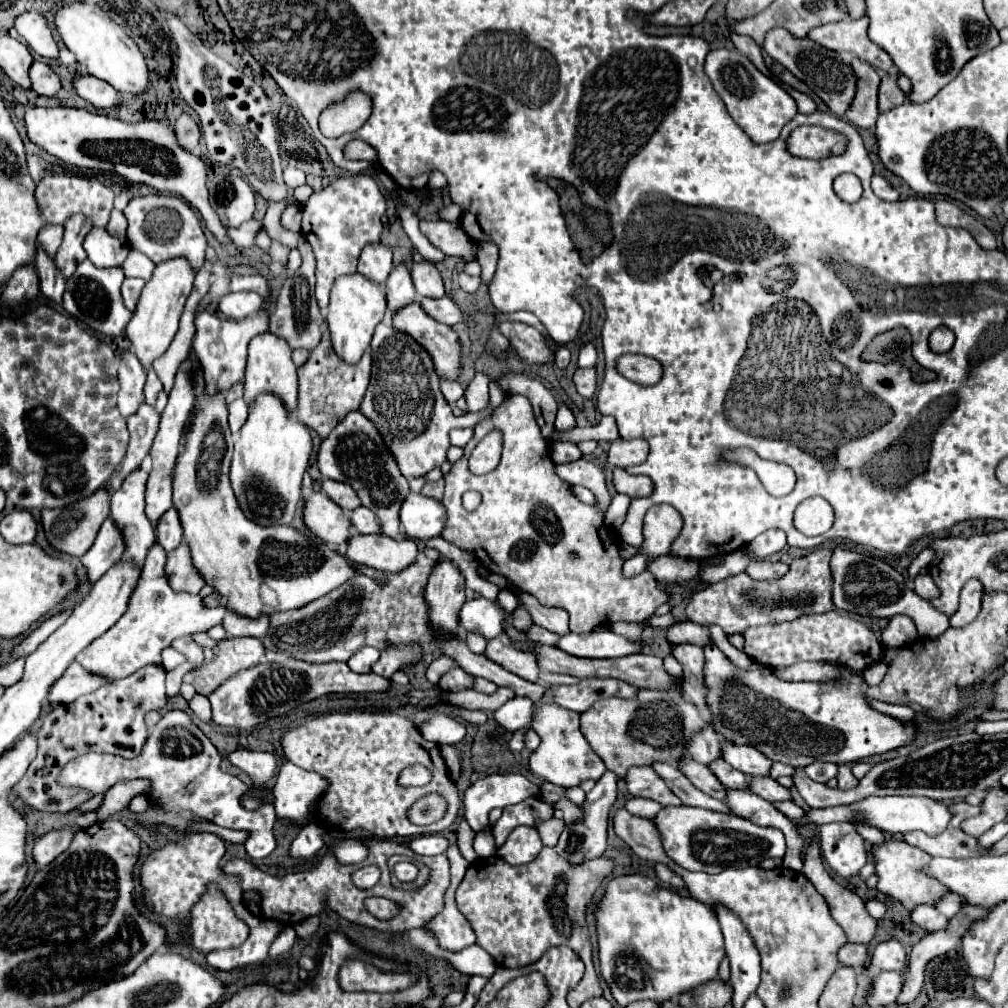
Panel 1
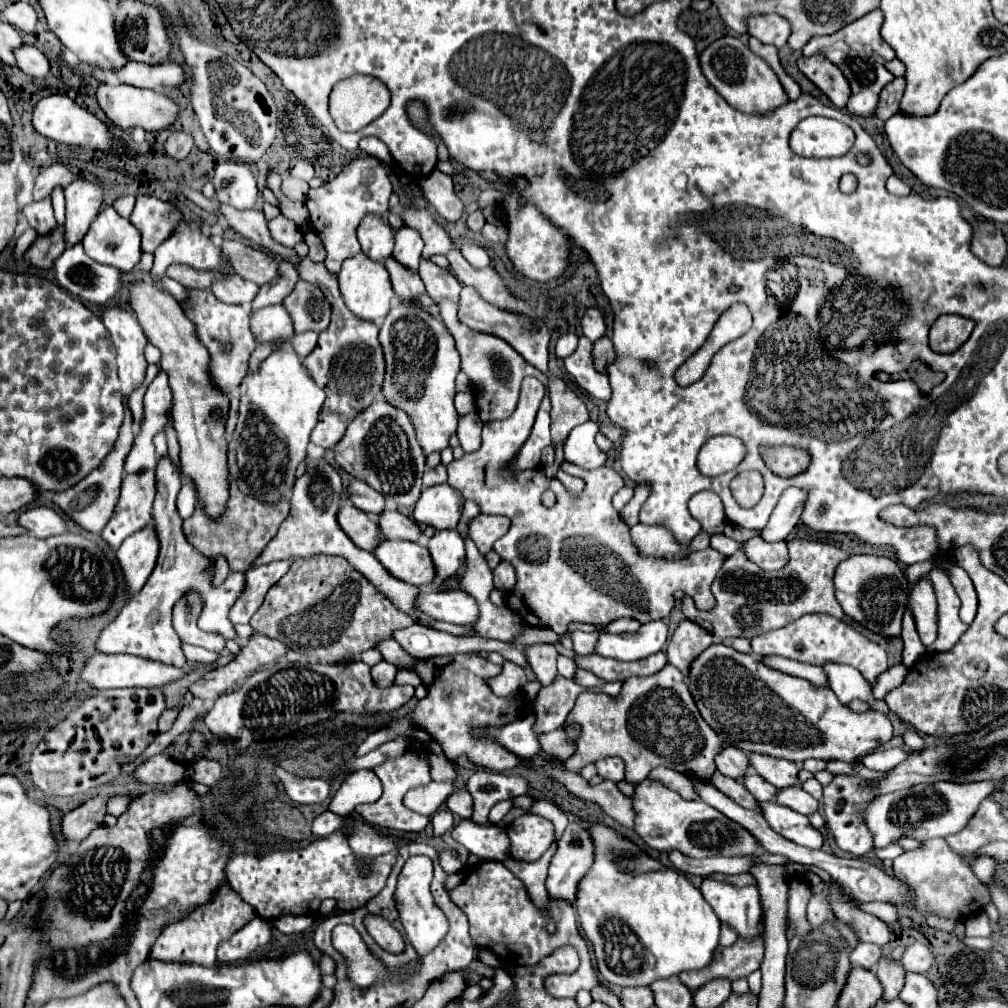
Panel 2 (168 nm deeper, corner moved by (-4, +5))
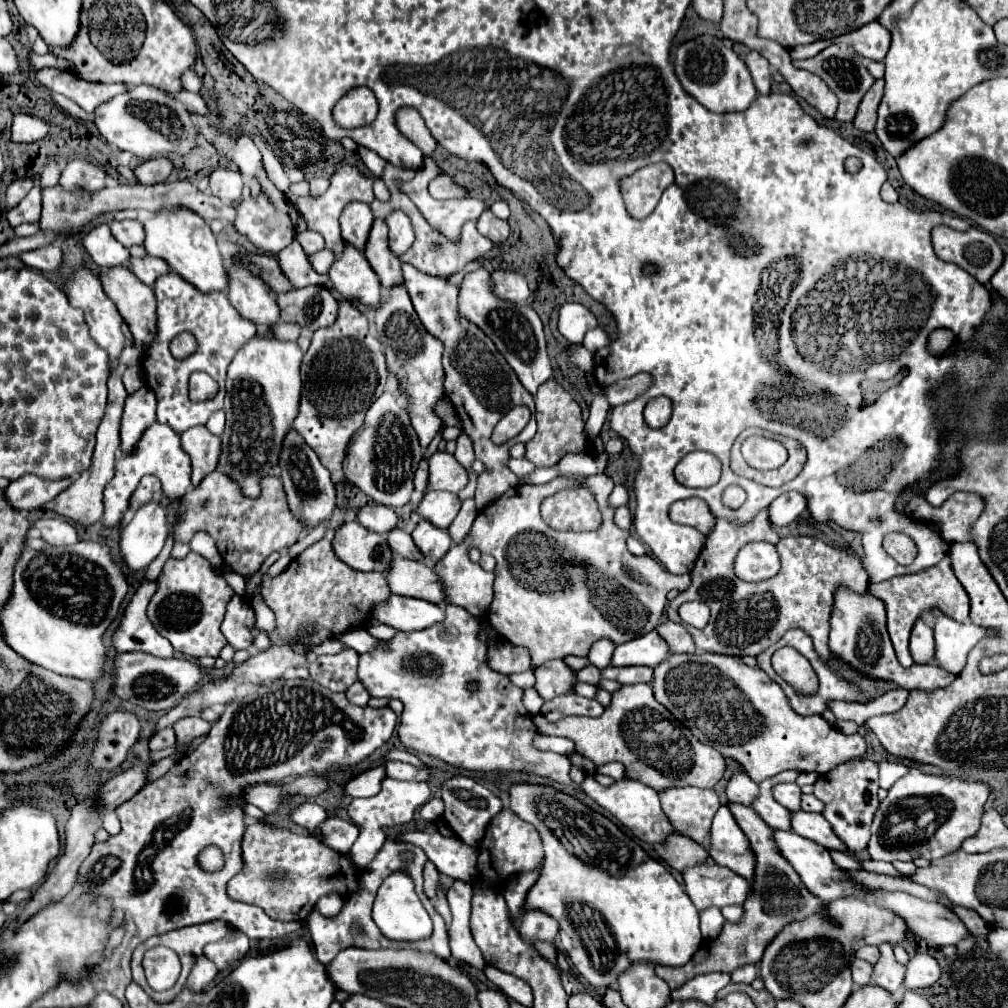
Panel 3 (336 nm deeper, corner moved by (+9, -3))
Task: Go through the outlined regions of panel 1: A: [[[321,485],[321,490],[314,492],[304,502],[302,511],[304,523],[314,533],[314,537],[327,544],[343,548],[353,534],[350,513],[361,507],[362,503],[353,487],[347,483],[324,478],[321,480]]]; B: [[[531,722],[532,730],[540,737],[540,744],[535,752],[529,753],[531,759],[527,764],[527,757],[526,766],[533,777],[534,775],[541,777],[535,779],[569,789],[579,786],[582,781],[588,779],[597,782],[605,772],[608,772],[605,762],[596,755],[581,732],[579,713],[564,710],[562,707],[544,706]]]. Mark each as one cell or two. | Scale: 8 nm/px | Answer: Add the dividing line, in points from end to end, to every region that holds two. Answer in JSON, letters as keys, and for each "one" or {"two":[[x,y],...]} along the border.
{"A":{"two":[[321,491],[335,502],[349,513]]},"B":"one"}

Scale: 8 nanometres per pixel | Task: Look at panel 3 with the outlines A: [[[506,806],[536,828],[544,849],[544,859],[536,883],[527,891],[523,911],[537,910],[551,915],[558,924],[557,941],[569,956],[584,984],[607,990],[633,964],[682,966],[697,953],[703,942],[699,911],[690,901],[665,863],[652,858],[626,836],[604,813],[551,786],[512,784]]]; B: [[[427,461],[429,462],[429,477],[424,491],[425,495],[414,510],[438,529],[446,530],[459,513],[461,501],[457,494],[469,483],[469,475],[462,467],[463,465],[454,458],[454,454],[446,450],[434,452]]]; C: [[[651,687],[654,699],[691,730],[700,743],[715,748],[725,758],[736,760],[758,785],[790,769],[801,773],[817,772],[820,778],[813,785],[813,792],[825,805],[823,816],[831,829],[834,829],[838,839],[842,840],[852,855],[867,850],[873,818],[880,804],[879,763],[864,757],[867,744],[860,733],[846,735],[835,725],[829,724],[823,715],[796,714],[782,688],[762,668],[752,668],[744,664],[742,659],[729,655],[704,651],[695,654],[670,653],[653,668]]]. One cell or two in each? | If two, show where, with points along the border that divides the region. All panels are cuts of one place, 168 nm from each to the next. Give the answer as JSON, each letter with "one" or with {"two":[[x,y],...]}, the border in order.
{"A":"one","B":{"two":[[425,493],[431,490],[444,489],[452,491],[456,495]]},"C":{"two":[[863,756],[844,761],[820,775]]}}

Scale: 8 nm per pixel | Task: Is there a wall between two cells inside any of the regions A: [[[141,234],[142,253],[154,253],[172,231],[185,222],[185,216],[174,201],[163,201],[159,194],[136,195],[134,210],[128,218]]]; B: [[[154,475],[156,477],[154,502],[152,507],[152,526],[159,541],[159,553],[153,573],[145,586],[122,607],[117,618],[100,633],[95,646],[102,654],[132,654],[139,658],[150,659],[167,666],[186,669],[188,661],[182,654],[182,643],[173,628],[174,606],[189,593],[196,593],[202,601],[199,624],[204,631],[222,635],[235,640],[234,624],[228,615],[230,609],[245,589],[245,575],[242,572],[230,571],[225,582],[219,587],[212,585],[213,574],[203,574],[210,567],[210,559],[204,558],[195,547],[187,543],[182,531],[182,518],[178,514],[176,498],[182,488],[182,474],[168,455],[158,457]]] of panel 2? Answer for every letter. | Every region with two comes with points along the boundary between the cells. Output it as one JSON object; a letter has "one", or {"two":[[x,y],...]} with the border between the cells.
{"A":"one","B":"one"}

